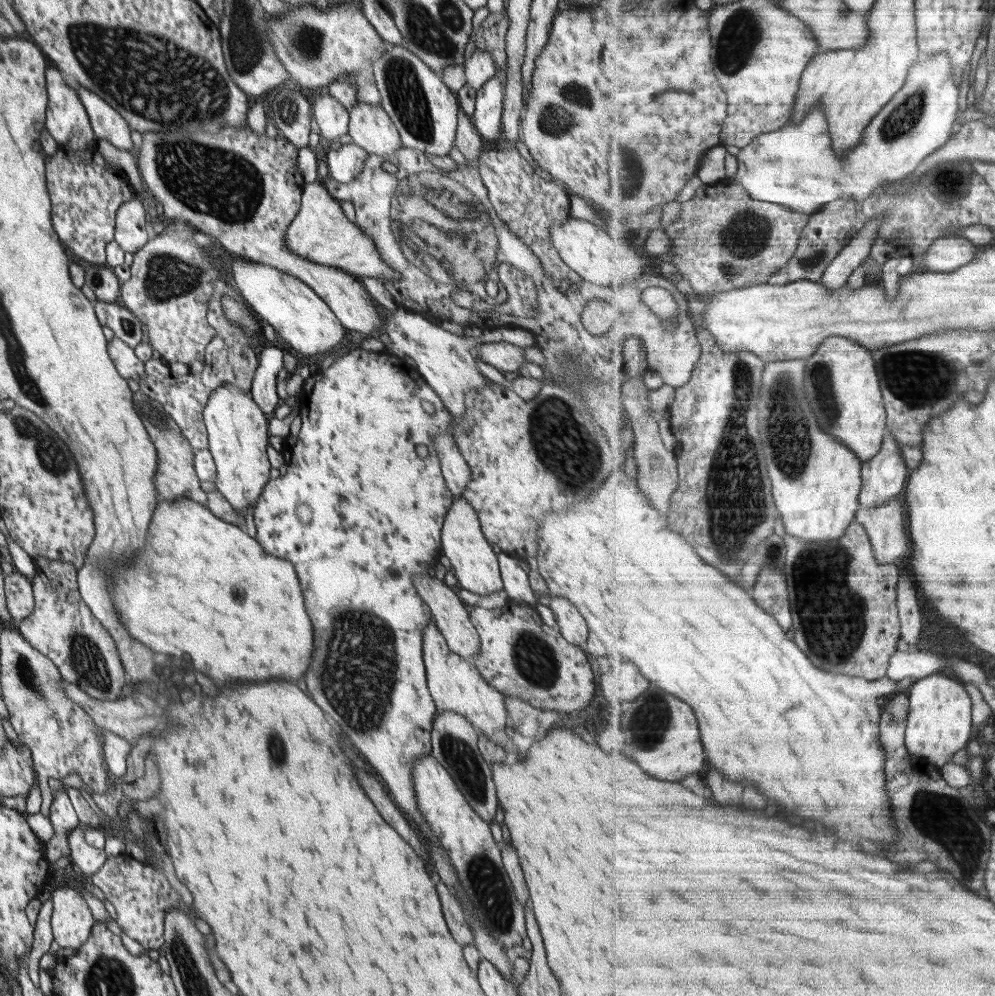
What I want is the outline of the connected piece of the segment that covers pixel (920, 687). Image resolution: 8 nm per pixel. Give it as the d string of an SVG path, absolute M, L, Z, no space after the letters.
M936 673L915 682L911 689L911 701L908 746L913 753L928 758L941 769L951 763L955 754L968 747L974 738L978 726L972 693L959 677Z

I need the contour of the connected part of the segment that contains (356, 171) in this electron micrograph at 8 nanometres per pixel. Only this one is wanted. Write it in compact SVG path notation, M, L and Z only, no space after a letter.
M343 144L338 149L331 149L327 156L328 178L348 184L357 178L365 168L365 161L369 158L369 153L361 146Z

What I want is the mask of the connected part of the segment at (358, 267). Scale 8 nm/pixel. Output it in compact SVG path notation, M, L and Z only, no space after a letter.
M321 180L303 186L300 210L286 229L285 243L298 256L316 264L340 269L358 280L366 276L379 278L383 282L401 279L401 274L380 258L374 241L346 218L339 201L327 191Z

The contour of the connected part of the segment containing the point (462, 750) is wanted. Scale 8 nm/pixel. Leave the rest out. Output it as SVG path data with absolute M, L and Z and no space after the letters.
M452 711L437 712L432 723L431 743L433 757L450 773L456 786L464 793L464 799L470 804L470 808L480 816L481 820L490 823L498 809L497 790L493 783L491 766L480 752L477 740L478 732L470 724L469 719Z

